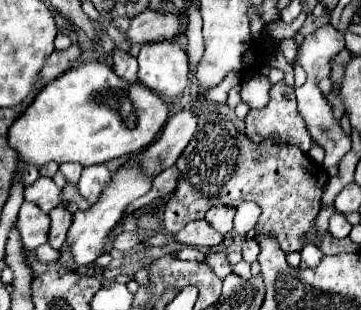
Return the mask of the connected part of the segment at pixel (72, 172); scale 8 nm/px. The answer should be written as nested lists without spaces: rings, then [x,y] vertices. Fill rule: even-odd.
[[[63,163],[63,165],[59,167],[59,171],[65,175],[65,179],[67,179],[69,183],[77,183],[77,181],[79,181],[79,175],[81,175],[81,171],[83,171],[83,165]]]

